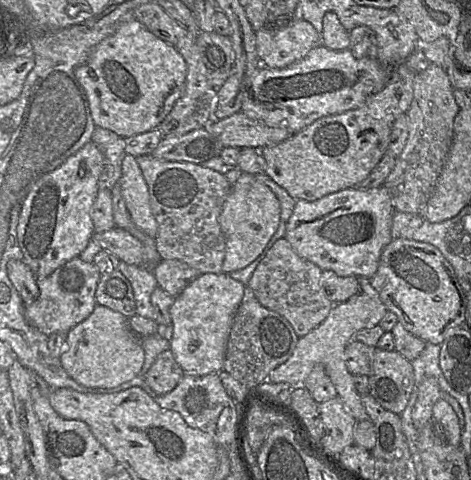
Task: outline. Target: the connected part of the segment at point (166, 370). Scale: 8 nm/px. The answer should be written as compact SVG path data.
M167 349L157 357L143 379L156 395L164 395L174 390L183 375L172 351Z

